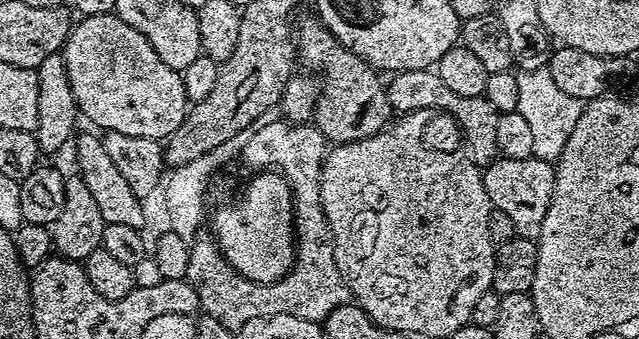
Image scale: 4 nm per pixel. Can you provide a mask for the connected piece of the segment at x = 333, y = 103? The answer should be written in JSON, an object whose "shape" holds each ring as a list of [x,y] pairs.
{"shape":[[[304,19],[295,24],[294,42],[298,63],[305,72],[316,73],[314,71],[324,71],[324,83],[319,84],[316,97],[316,110],[314,112],[314,125],[324,134],[325,140],[337,143],[353,143],[359,139],[365,139],[371,135],[377,135],[388,126],[393,118],[392,106],[388,103],[388,93],[385,80],[378,74],[377,68],[360,59],[350,49],[346,49],[333,37],[331,31],[323,22],[316,19]]]}

